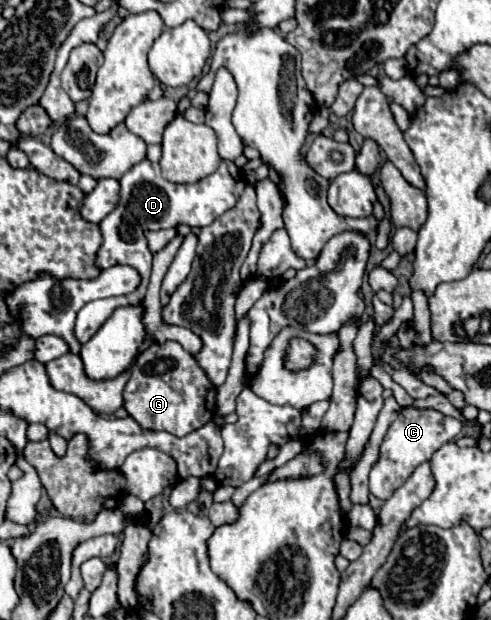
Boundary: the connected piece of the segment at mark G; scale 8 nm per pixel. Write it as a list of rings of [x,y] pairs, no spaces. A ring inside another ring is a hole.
[[[154,342],[138,354],[132,366],[132,376],[124,386],[124,408],[142,428],[186,436],[212,420],[216,412],[216,388],[204,370],[198,368],[196,358],[178,342]]]

